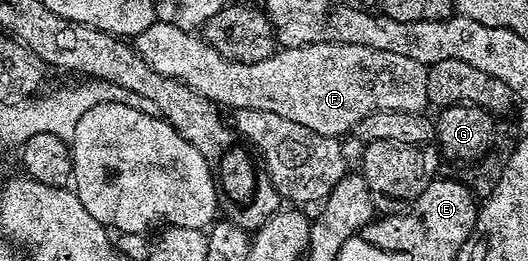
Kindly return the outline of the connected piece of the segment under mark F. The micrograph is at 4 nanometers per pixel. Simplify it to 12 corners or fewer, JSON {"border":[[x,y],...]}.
{"border":[[158,22],[133,46],[224,109],[343,138],[423,112],[427,68],[352,44],[246,64]]}

